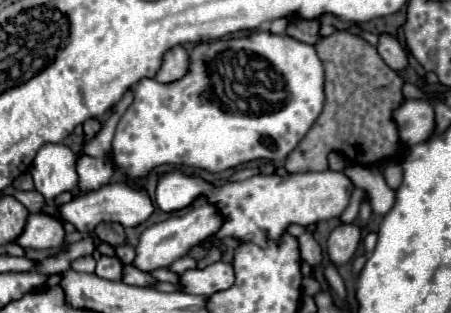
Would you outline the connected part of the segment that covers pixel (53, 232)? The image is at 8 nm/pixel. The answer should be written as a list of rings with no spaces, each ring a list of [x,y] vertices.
[[[46,213],[28,215],[24,231],[16,237],[22,249],[52,249],[64,243],[64,227],[62,221],[50,217]]]

